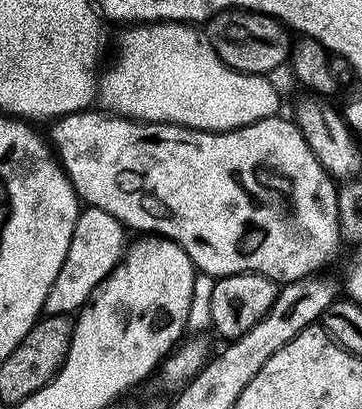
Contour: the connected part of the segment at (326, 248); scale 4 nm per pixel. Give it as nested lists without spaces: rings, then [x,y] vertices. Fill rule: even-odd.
[[[86,109],[77,111],[73,115],[54,118],[51,123],[53,128],[47,131],[48,142],[82,204],[103,209],[103,213],[111,213],[111,217],[125,224],[130,232],[160,235],[162,239],[175,241],[175,245],[179,245],[183,253],[191,257],[194,268],[202,276],[220,277],[250,271],[284,285],[296,283],[298,279],[310,278],[314,273],[320,272],[317,271],[320,267],[327,266],[336,257],[337,250],[340,249],[341,243],[343,244],[343,232],[337,212],[338,188],[331,176],[323,169],[323,165],[319,165],[315,153],[311,153],[311,145],[307,145],[303,133],[292,118],[281,119],[282,116],[276,114],[245,127],[235,128],[233,131],[198,131],[195,128],[181,127],[179,124],[145,123],[93,110]]]

